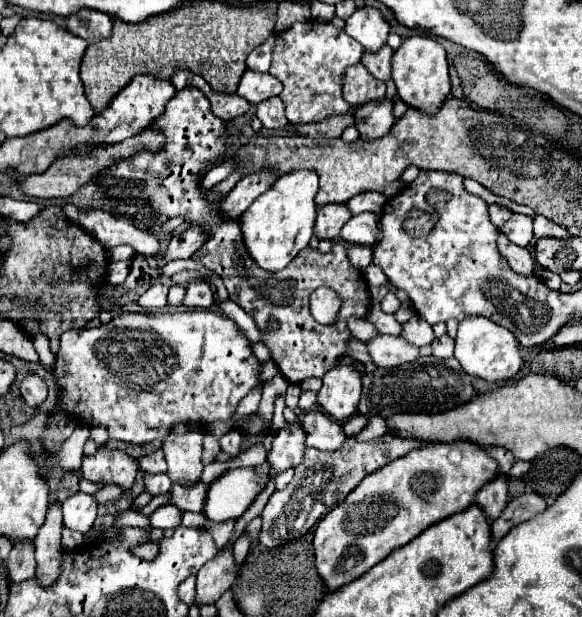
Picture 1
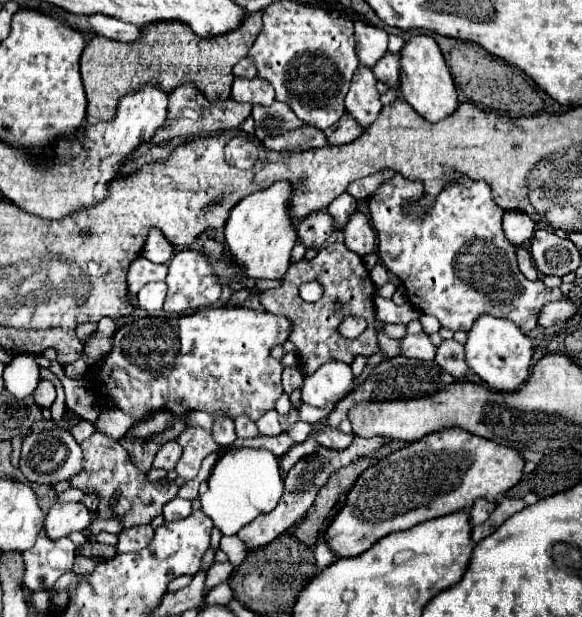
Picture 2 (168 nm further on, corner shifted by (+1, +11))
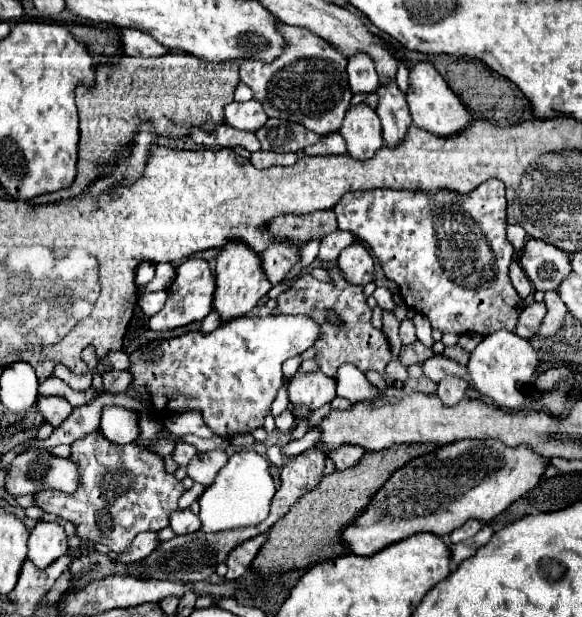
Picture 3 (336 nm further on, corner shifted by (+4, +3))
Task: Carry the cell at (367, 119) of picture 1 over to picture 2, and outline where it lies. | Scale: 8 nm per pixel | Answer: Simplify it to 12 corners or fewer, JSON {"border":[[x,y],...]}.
{"border":[[350,116],[324,132],[326,142],[342,146],[354,142],[362,130]]}

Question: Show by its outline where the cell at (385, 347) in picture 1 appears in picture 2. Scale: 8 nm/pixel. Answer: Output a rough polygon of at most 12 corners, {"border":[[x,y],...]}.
{"border":[[426,334],[402,338],[402,356],[434,360],[436,346]]}

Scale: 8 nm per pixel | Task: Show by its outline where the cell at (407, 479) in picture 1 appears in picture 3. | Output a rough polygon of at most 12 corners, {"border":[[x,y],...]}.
{"border":[[457,440],[409,460],[343,530],[355,556],[489,522],[547,458]]}

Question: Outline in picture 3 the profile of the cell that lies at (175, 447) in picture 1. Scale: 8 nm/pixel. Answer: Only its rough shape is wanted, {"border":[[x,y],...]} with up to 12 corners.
{"border":[[223,450],[197,452],[187,476],[211,486],[229,456]]}

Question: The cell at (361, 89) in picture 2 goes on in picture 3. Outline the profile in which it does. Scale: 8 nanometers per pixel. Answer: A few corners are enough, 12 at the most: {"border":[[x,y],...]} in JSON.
{"border":[[365,102],[347,110],[339,132],[349,154],[383,146],[379,116]]}

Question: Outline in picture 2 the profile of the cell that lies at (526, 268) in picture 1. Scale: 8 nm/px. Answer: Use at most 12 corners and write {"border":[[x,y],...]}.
{"border":[[518,246],[518,266],[528,280],[538,280],[528,250]]}

